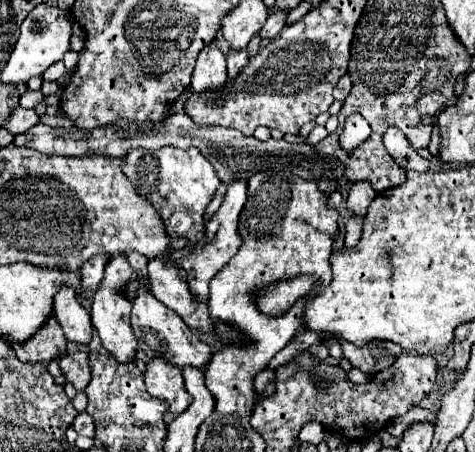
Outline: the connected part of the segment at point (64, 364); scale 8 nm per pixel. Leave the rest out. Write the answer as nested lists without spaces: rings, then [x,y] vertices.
[[[87,352],[67,354],[59,360],[59,366],[61,366],[67,382],[71,382],[77,390],[85,390],[85,386],[89,384],[89,378],[91,378],[91,370],[87,364]]]

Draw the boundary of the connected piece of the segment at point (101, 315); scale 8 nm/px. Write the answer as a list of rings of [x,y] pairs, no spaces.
[[[111,256],[107,262],[107,270],[103,276],[103,282],[99,284],[97,292],[95,292],[95,300],[93,300],[93,312],[91,312],[91,322],[99,332],[101,344],[105,350],[109,350],[119,362],[129,362],[135,358],[137,352],[137,338],[131,332],[129,326],[129,312],[133,302],[127,300],[127,296],[123,294],[123,286],[127,286],[127,282],[133,280],[133,268],[129,266],[125,256]]]

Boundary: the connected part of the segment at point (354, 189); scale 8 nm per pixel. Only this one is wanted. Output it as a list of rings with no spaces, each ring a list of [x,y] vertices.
[[[355,182],[349,190],[349,196],[347,196],[347,210],[353,214],[353,216],[365,216],[367,214],[367,208],[369,204],[373,202],[375,198],[375,190],[371,188],[369,182]]]

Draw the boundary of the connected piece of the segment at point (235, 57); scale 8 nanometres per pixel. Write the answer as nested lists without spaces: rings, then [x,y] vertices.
[[[247,50],[229,52],[229,54],[227,54],[227,76],[229,76],[229,82],[235,82],[235,78],[239,76],[241,68],[243,68],[247,62],[249,62]]]

